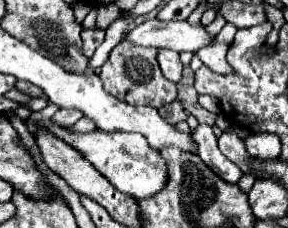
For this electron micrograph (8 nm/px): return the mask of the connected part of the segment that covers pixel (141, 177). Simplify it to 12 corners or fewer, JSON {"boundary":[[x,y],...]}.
{"boundary":[[24,120],[80,152],[136,200],[158,194],[168,164],[142,134]]}

